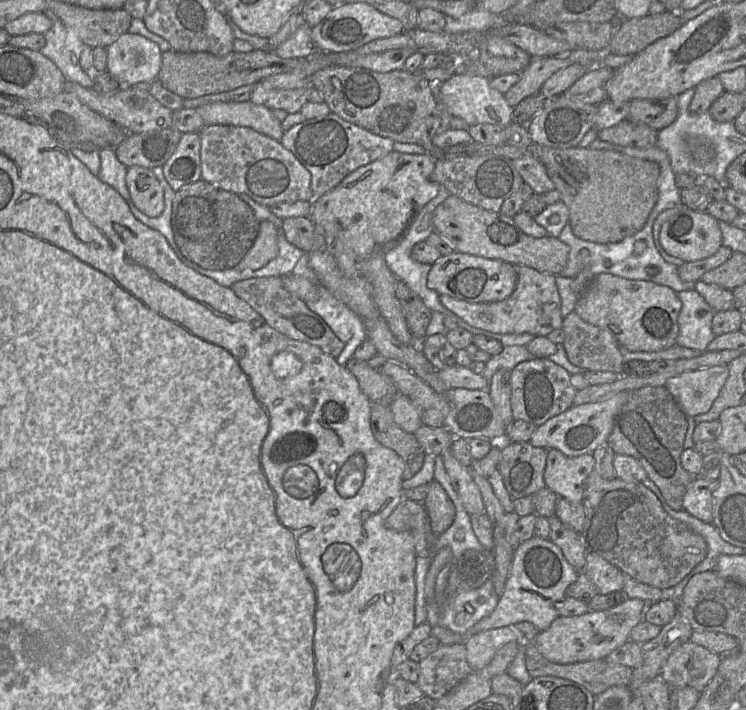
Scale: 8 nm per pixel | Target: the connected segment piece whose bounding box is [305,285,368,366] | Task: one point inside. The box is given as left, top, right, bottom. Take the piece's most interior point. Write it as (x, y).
(349, 327)

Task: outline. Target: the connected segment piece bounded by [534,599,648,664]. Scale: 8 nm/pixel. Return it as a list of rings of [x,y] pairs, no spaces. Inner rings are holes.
[[[627,599],[607,610],[589,610],[573,617],[560,615],[546,630],[539,632],[534,643],[544,658],[557,664],[605,659],[612,651],[630,641],[630,632],[643,620],[647,605],[641,599]]]

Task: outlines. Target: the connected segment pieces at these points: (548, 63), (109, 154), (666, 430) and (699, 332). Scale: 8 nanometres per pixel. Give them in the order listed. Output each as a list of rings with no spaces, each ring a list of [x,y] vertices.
[[[566,55],[533,58],[521,72],[520,80],[504,94],[507,103],[514,108],[526,97],[540,91],[555,72],[570,64]]]
[[[113,147],[100,149],[101,168],[97,177],[102,182],[113,187],[131,207],[129,202],[132,202],[132,200],[126,184],[128,167],[117,159],[114,149]]]
[[[645,386],[630,392],[627,402],[614,417],[607,439],[615,454],[633,457],[644,468],[647,477],[661,491],[666,503],[681,511],[683,497],[697,475],[687,472],[681,464],[684,441],[688,429],[686,415],[665,386]]]
[[[694,289],[677,293],[682,306],[678,314],[679,334],[676,345],[697,351],[707,351],[708,344],[715,337],[712,318],[716,313]]]

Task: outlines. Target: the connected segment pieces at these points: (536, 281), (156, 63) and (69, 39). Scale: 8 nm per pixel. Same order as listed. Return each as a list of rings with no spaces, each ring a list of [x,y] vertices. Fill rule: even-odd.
[[[514,265],[517,285],[506,299],[492,303],[468,303],[447,295],[440,295],[441,303],[469,325],[498,334],[529,333],[534,336],[547,336],[556,329],[562,329],[561,301],[556,286],[556,276],[537,270]]]
[[[127,32],[107,49],[107,71],[122,86],[151,84],[162,66],[162,51],[157,43]]]
[[[50,9],[45,10],[44,14],[51,20],[52,27],[44,34],[46,43],[41,53],[61,70],[67,82],[76,82],[85,88],[92,88],[94,78],[81,66],[81,54],[86,44]]]

